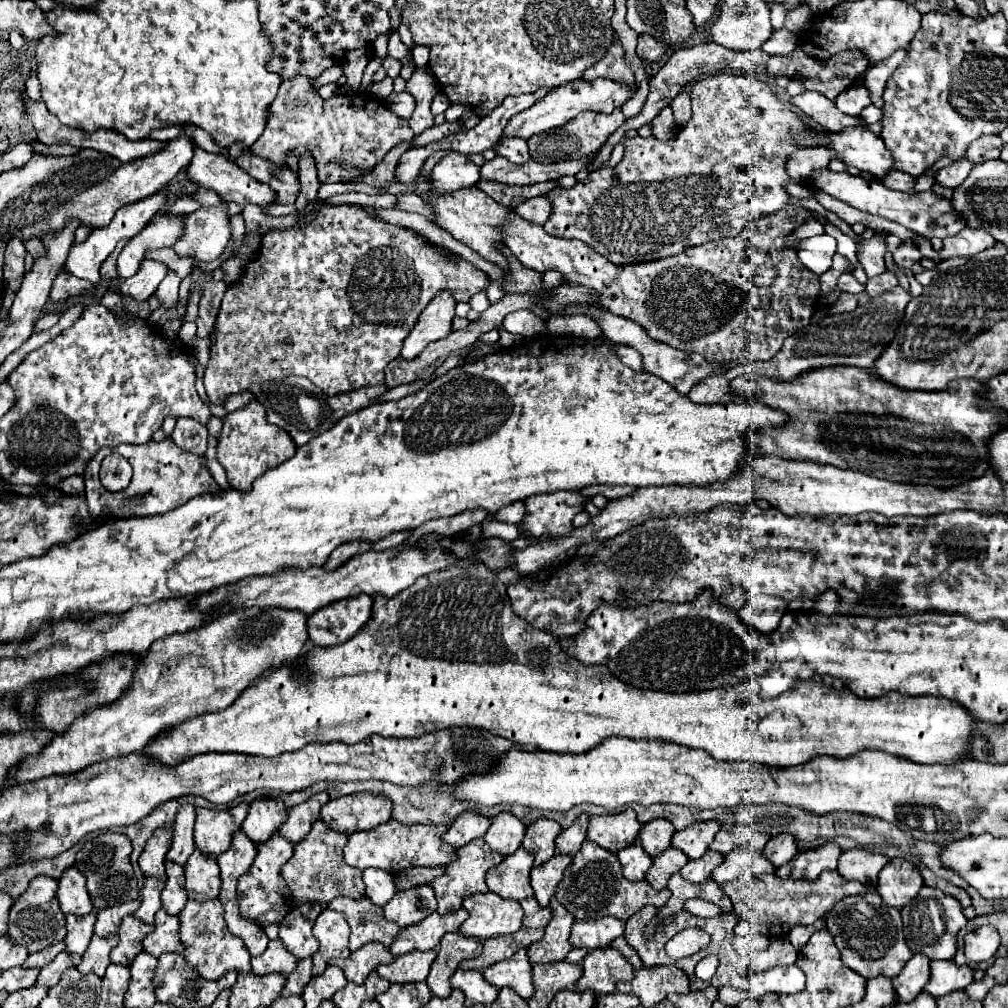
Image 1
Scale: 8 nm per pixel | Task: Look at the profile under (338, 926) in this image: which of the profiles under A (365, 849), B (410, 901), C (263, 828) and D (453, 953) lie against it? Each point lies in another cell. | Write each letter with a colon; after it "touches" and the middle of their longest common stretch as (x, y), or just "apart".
A: apart
B: apart
C: apart
D: apart

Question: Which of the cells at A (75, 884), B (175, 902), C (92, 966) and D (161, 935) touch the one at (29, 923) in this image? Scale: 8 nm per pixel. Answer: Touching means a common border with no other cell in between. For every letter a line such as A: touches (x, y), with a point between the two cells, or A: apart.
A: touches (58, 900)
B: apart
C: apart
D: apart

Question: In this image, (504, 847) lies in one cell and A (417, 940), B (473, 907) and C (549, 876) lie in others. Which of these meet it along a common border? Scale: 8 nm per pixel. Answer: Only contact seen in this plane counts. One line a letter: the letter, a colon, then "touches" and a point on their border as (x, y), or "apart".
A: apart
B: apart
C: apart

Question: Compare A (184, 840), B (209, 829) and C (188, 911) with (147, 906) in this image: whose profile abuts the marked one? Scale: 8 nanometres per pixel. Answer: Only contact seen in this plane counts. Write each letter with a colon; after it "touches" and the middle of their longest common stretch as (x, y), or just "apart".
A: apart
B: apart
C: apart

